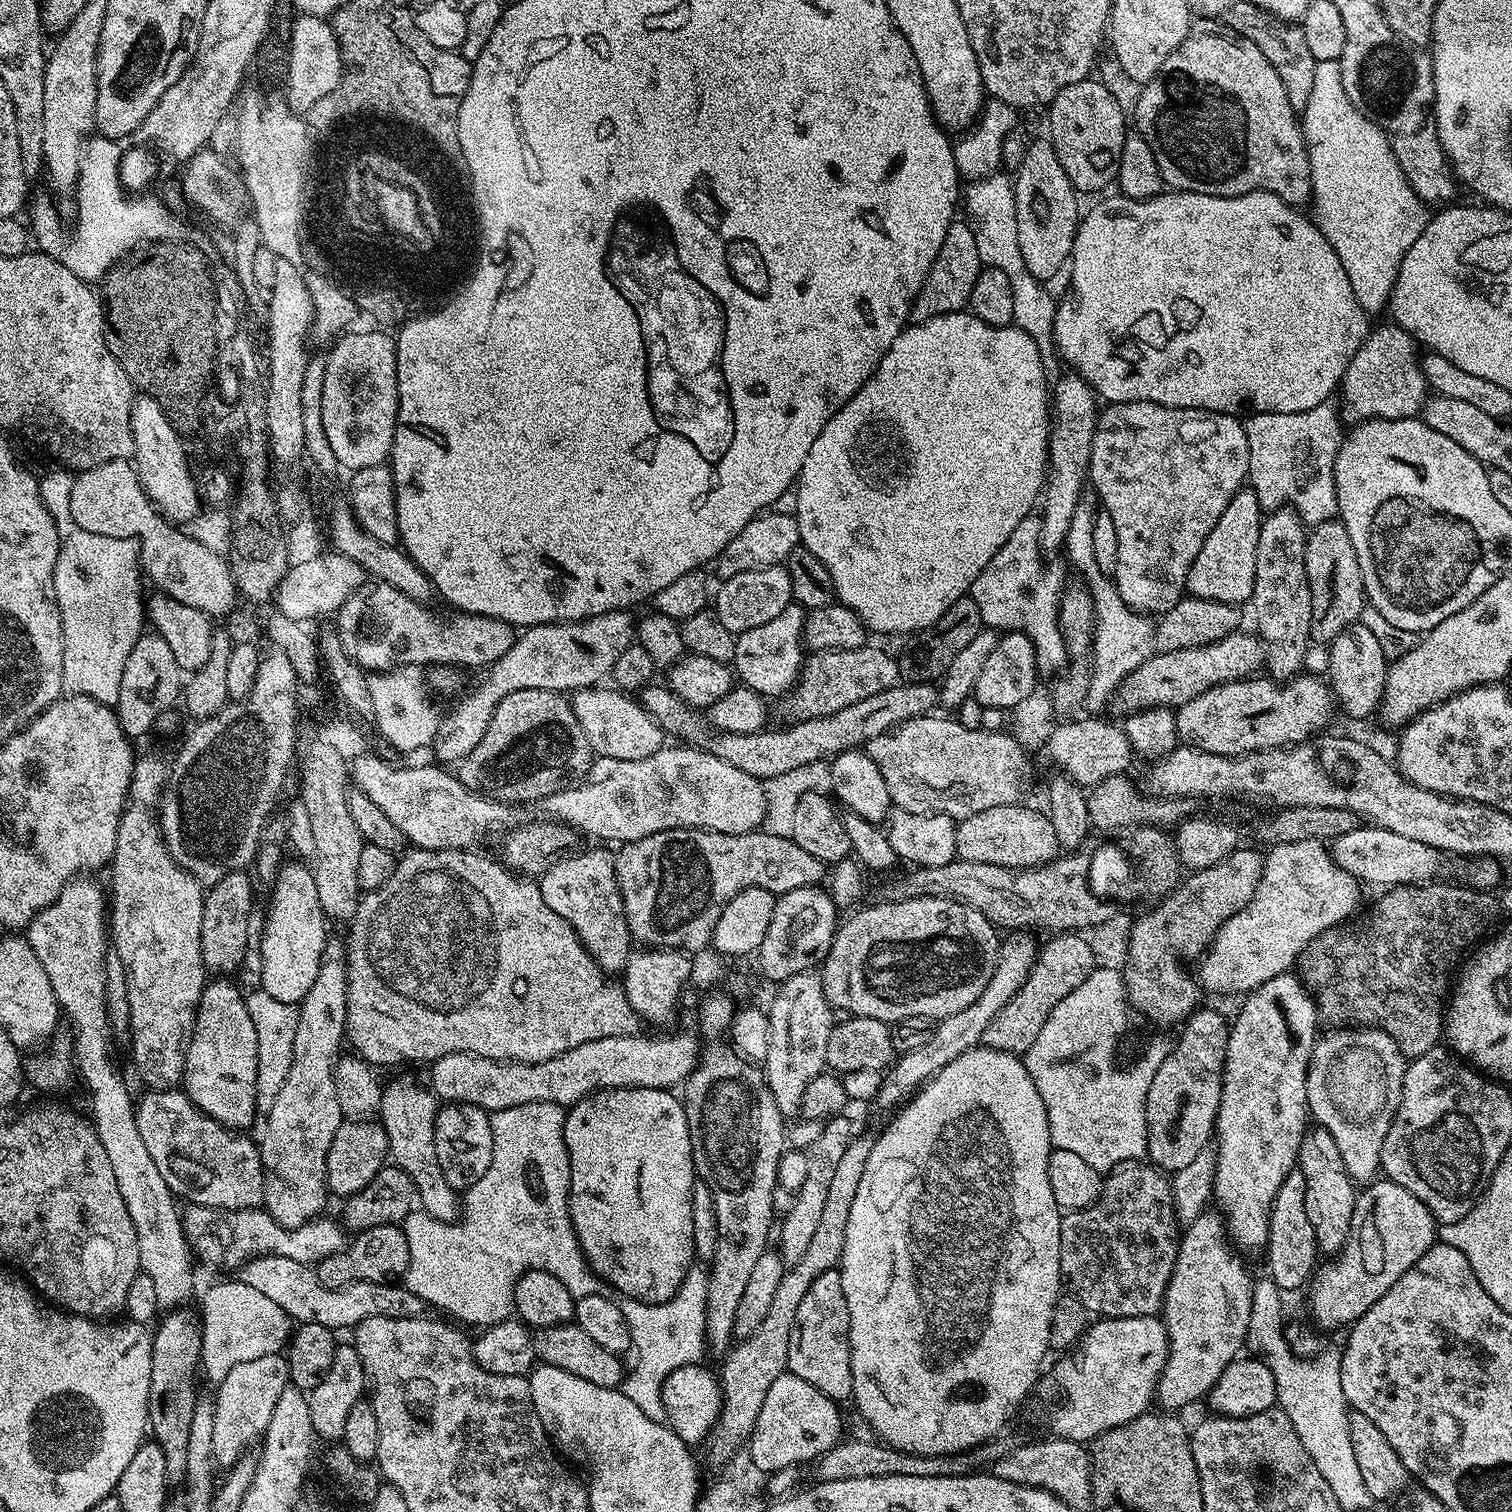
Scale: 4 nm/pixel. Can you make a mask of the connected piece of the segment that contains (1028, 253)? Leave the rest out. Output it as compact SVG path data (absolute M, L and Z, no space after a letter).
M1033 139L1028 145L1020 168L1014 172L1014 187L1016 189L1016 221L1018 222L1018 250L1022 250L1022 262L1026 262L1026 270L1034 274L1041 282L1048 282L1051 276L1060 272L1060 267L1069 263L1076 227L1080 225L1082 207L1076 199L1078 193L1073 188L1066 170L1062 170L1062 162L1058 162L1058 154L1054 154L1051 139Z

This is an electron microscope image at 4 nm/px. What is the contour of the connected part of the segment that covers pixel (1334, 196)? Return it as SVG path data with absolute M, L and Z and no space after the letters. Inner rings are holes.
M1339 60L1316 61L1314 87L1310 93L1310 102L1306 102L1302 113L1302 127L1310 162L1310 209L1314 223L1322 230L1326 242L1334 246L1338 262L1342 262L1342 270L1346 270L1346 278L1350 278L1350 290L1354 290L1354 298L1358 298L1365 312L1375 314L1383 308L1385 311L1392 298L1402 258L1410 246L1414 246L1418 234L1426 230L1430 219L1429 205L1420 200L1418 194L1414 194L1406 174L1402 174L1402 166L1398 166L1398 158L1394 158L1387 132L1356 108L1350 98L1346 98L1346 90L1342 90Z

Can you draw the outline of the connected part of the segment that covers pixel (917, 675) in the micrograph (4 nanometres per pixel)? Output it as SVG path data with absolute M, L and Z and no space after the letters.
M971 595L958 598L958 602L954 602L954 606L950 606L950 610L942 614L942 618L938 618L938 622L907 637L908 645L905 646L904 653L899 653L898 656L901 677L908 682L939 681L950 662L954 662L954 657L984 627L985 622L978 610L978 602L974 602Z

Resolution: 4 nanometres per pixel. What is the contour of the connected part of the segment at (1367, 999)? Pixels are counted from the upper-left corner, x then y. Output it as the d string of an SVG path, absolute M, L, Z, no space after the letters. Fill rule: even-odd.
M1440 883L1389 887L1385 891L1388 893L1373 906L1368 924L1362 925L1357 932L1349 926L1337 926L1326 930L1301 950L1298 975L1312 993L1317 1017L1323 1023L1325 1020L1328 1026L1381 1028L1396 1039L1401 1052L1408 1058L1426 1054L1441 1043L1446 1001L1450 996L1454 973L1465 953L1489 935L1488 927L1495 922L1496 915L1501 915L1502 909L1491 891Z

